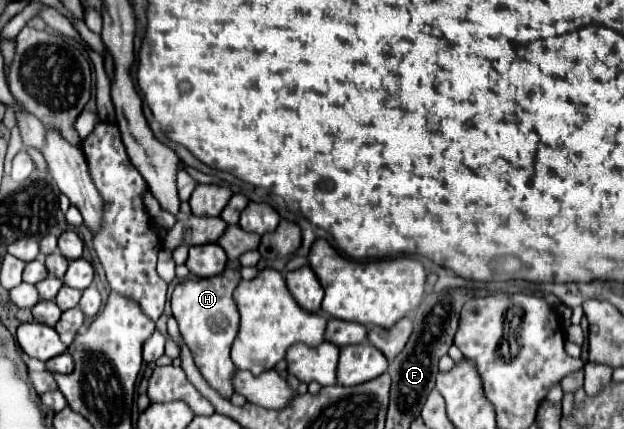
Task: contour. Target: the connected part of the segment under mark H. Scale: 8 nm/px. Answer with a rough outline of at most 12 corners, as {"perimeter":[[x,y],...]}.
{"perimeter":[[239,271],[185,279],[173,317],[207,383],[235,393]]}

